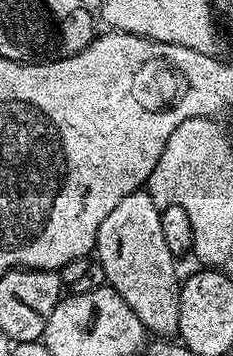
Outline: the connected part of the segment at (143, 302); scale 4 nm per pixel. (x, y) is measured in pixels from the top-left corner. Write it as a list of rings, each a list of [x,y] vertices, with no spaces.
[[[146,190],[126,195],[100,223],[96,263],[105,272],[107,284],[132,307],[149,334],[172,337],[179,327],[182,279],[161,230],[160,213],[161,208]]]

